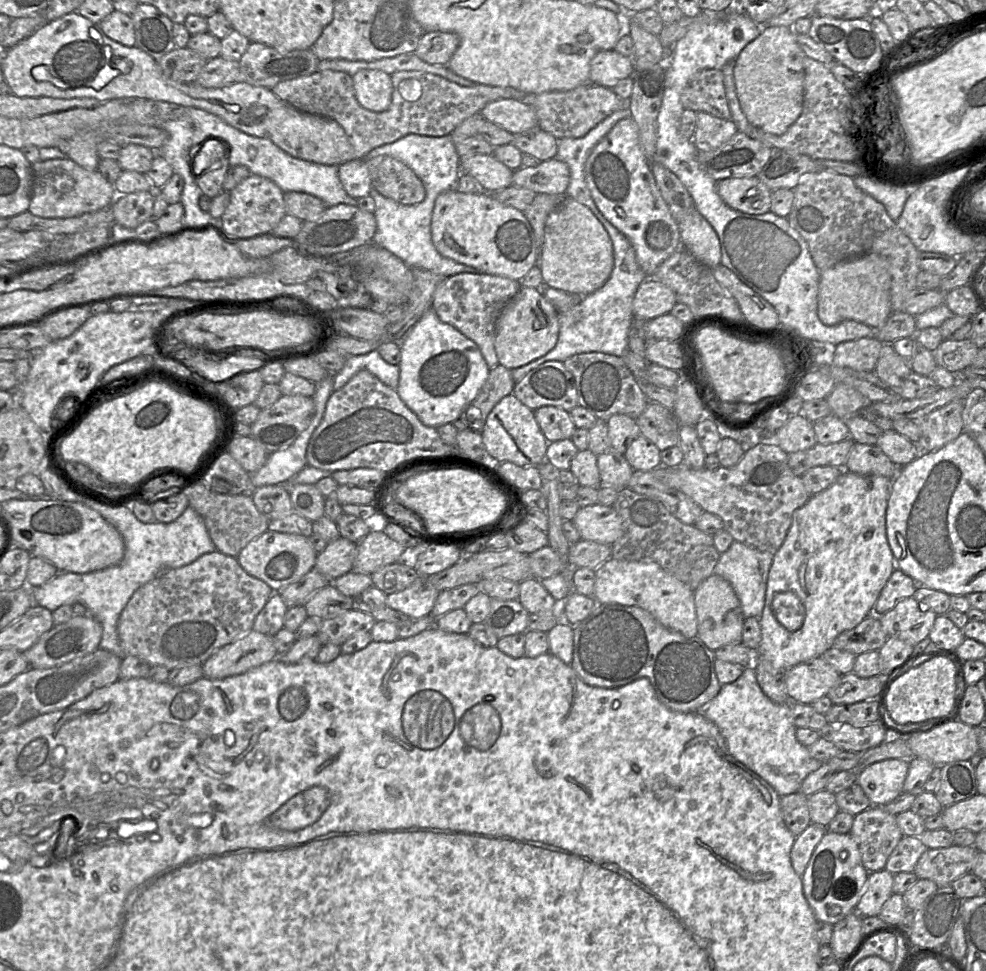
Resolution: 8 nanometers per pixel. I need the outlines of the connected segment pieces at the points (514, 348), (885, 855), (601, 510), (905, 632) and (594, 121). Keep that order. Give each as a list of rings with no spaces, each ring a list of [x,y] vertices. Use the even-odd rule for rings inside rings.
[[[521,287],[518,293],[504,306],[497,321],[495,351],[499,364],[509,370],[524,366],[551,351],[559,336],[559,313],[543,295],[541,288]]]
[[[875,805],[854,816],[849,833],[858,844],[862,863],[869,872],[885,869],[889,856],[903,837],[896,815]]]
[[[612,506],[581,507],[571,520],[582,540],[612,545],[624,534],[622,519]]]
[[[908,597],[879,616],[879,620],[889,637],[896,637],[915,646],[929,637],[937,616],[934,611],[925,609],[914,597]]]
[[[585,84],[568,91],[551,91],[528,97],[535,110],[538,128],[556,139],[579,138],[617,110],[626,107],[628,100],[621,100],[612,88]]]

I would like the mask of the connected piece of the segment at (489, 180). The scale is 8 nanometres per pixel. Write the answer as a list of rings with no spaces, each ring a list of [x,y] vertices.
[[[475,154],[460,158],[461,171],[475,178],[480,189],[496,192],[512,184],[514,171],[500,162],[494,155]]]

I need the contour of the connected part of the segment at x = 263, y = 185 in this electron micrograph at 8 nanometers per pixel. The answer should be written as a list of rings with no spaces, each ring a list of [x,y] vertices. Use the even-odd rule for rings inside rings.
[[[250,174],[229,192],[229,204],[219,223],[230,237],[252,238],[271,233],[285,215],[284,192],[279,186],[266,177]]]

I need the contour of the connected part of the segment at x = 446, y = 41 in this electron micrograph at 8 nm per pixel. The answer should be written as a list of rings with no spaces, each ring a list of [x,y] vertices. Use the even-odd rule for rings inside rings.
[[[425,32],[414,53],[429,64],[447,65],[459,43],[459,36],[452,32]]]

